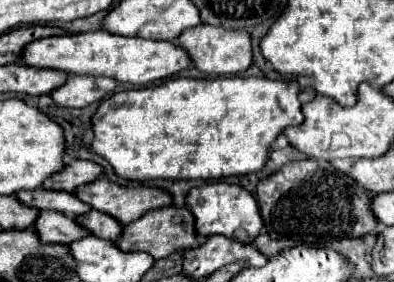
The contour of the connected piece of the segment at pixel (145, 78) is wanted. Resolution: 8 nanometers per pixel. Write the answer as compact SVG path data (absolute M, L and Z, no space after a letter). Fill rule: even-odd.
M97 30L97 32L83 32L73 36L51 36L51 38L35 40L27 44L27 48L23 48L21 64L33 68L61 70L65 74L105 76L133 86L147 86L155 80L169 78L179 70L191 66L191 60L183 48L177 48L171 42L123 38L123 36L109 34L107 30Z

